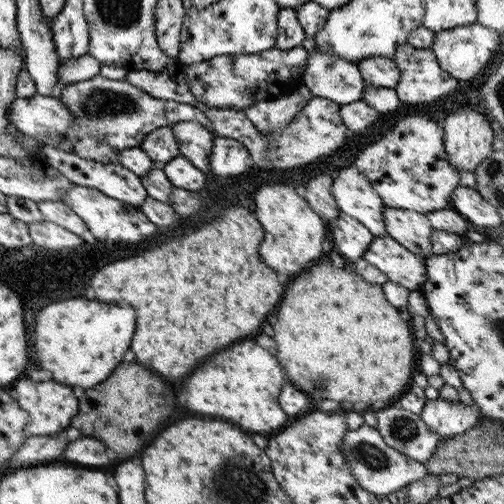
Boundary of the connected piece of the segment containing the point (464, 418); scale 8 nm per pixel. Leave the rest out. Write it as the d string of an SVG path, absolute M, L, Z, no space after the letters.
M441 397L426 399L418 415L441 440L460 435L476 426L480 416L476 410L461 401L451 402Z

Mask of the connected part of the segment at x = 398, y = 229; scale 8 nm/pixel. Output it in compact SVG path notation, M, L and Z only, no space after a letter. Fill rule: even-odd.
M384 207L382 214L387 235L417 256L424 258L430 254L433 228L426 214L391 207Z

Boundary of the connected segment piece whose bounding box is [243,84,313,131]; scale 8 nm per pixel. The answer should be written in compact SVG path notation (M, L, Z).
M302 84L287 95L267 102L255 102L243 111L247 120L259 131L276 131L283 128L299 110L303 110L305 102L313 97Z

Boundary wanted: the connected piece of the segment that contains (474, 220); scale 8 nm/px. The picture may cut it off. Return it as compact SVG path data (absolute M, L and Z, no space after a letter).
M457 185L451 193L450 206L473 226L481 228L501 227L503 212L491 206L475 188Z

